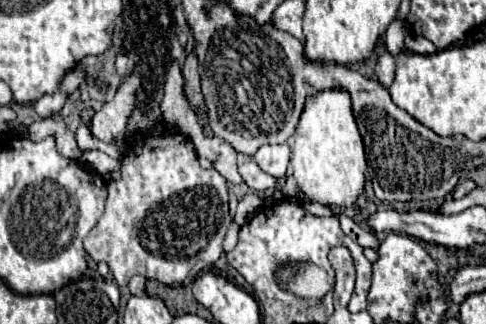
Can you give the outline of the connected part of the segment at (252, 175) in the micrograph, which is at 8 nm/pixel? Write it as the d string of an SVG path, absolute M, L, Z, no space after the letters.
M246 159L240 165L240 175L252 191L268 193L276 187L276 179L272 179L272 175L264 175L264 171L260 171L260 167L256 167L256 163L252 163L252 159Z

